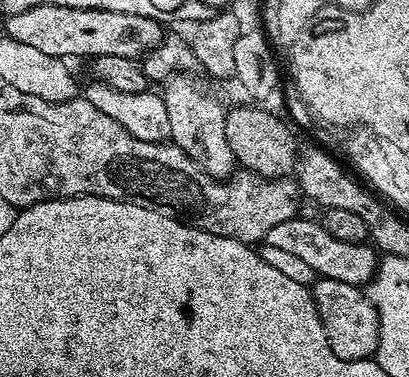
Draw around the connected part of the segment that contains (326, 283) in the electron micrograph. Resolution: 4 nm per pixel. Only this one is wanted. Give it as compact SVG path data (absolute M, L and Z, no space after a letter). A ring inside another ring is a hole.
M318 277L312 286L316 311L328 335L330 350L342 361L365 361L378 349L380 323L378 312L369 296L359 286L340 283L340 279Z

